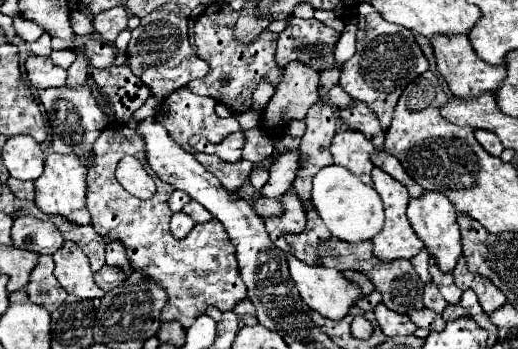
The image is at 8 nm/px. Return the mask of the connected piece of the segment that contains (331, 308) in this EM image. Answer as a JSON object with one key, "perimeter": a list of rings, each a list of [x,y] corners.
{"perimeter":[[[287,253],[287,265],[289,265],[289,273],[291,279],[299,291],[299,295],[303,297],[303,301],[317,313],[321,313],[323,317],[329,319],[341,319],[345,317],[345,313],[349,313],[349,307],[361,299],[361,289],[357,289],[357,285],[353,285],[351,281],[347,281],[343,277],[341,271],[337,269],[329,269],[323,265],[307,265],[303,261],[299,261],[293,253]]]}

